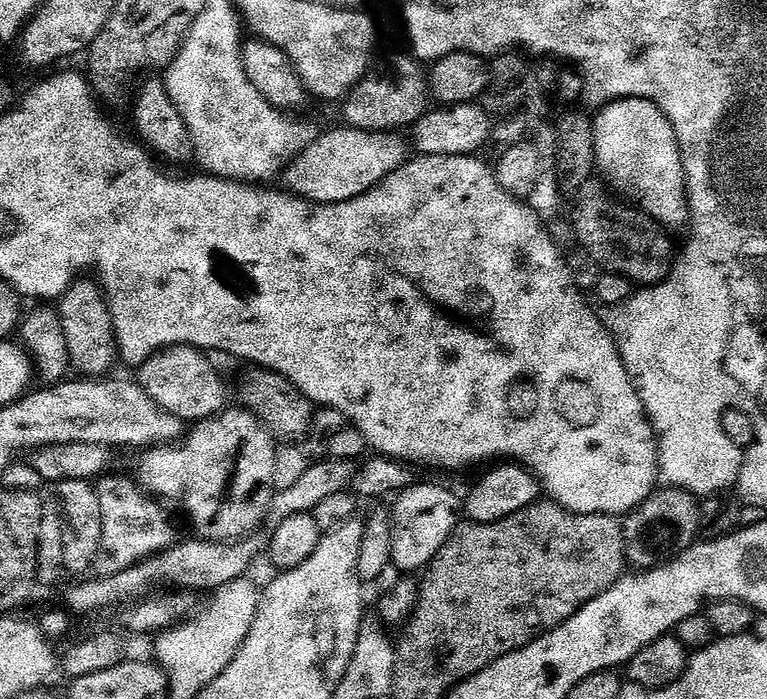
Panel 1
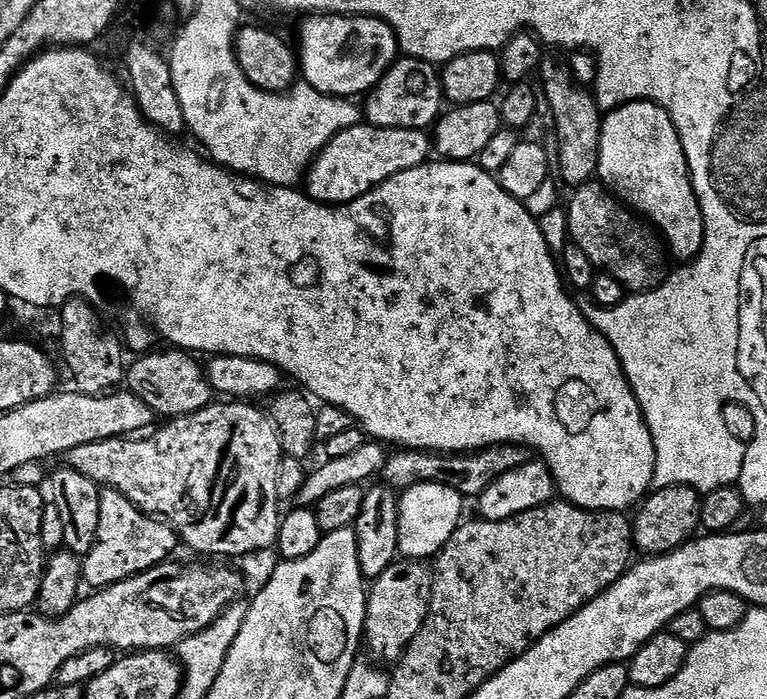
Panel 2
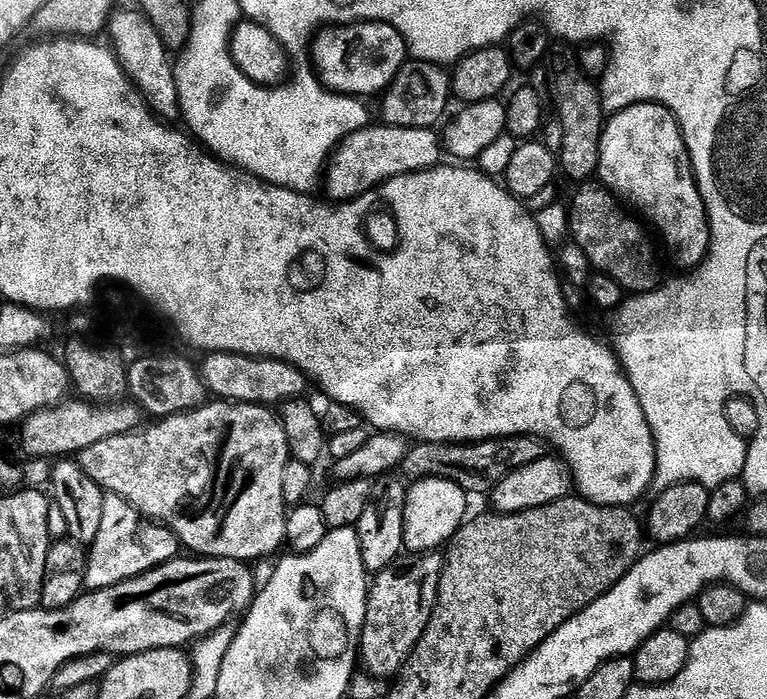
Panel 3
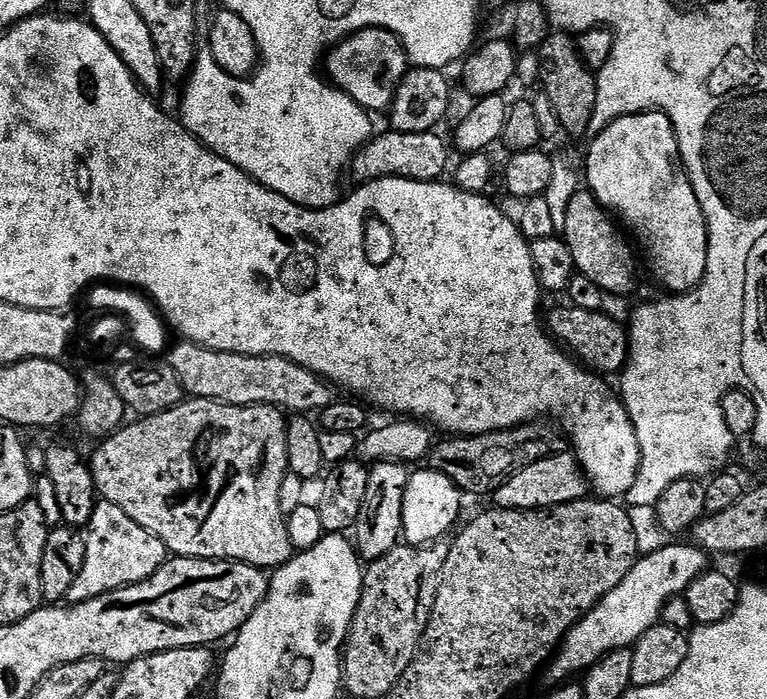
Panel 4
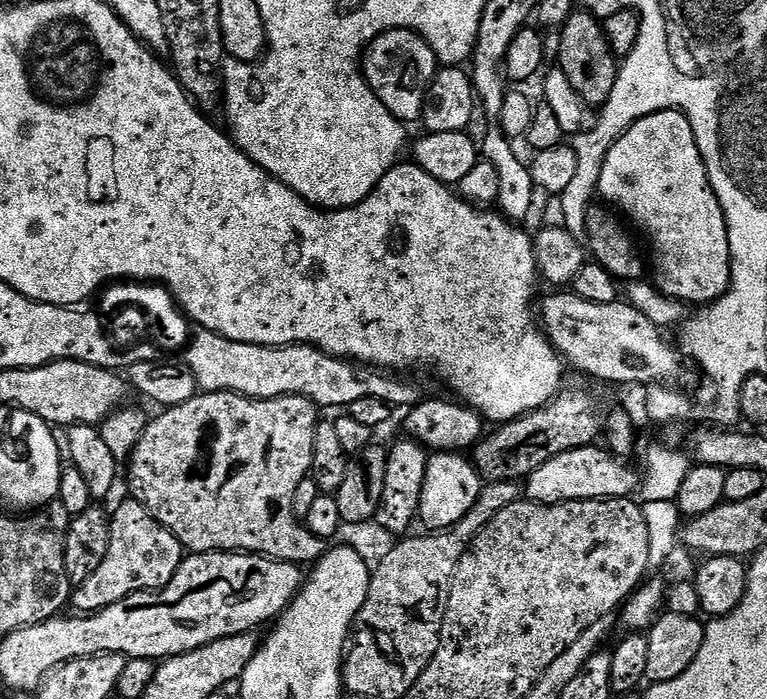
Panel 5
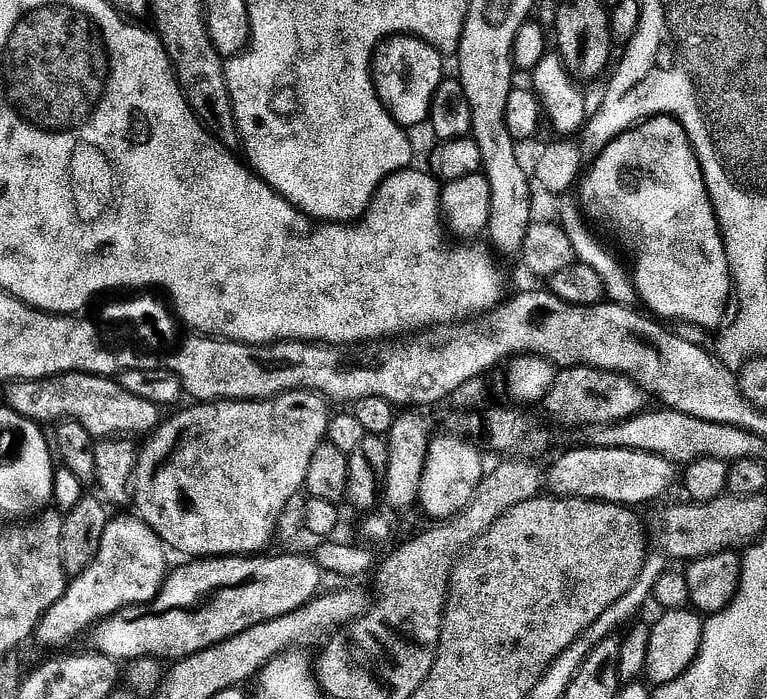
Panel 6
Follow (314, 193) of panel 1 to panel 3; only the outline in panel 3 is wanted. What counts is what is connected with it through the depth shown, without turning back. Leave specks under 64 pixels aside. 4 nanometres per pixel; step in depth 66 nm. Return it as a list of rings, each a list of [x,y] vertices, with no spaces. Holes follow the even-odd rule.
[[[377,122],[373,128],[365,126],[346,137],[329,159],[322,180],[323,187],[328,187],[327,199],[356,200],[388,180],[437,167],[441,163],[440,148],[442,152],[441,133],[431,128],[399,128],[383,122]]]

